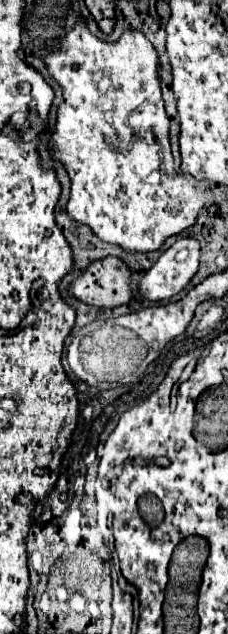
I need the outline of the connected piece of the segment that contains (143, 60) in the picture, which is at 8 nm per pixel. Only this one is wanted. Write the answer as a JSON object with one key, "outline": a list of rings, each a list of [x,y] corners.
{"outline":[[[78,20],[56,48],[42,48],[36,56],[44,60],[50,76],[62,86],[62,102],[50,134],[48,152],[54,162],[64,164],[70,178],[68,216],[86,224],[100,240],[116,244],[128,254],[160,250],[166,238],[194,226],[206,196],[190,176],[182,176],[174,168],[168,138],[170,118],[164,110],[160,86],[160,58],[150,40],[140,30],[130,28],[116,42],[106,42],[90,34],[86,22]]]}

